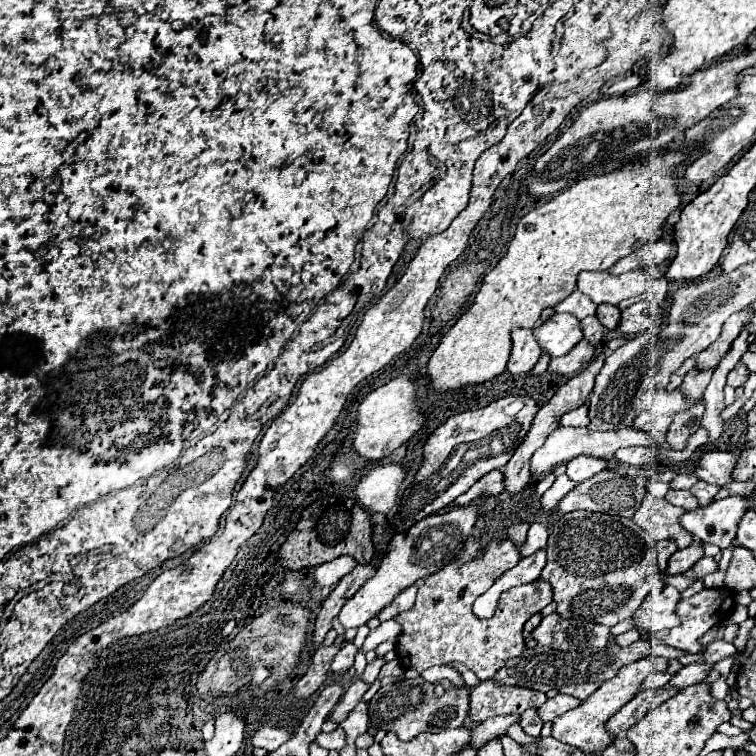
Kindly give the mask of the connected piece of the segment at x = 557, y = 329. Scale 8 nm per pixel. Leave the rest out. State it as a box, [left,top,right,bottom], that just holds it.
[533,313,583,357]

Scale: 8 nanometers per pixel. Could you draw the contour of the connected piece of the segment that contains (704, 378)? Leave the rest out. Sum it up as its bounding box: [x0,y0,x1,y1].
[681,369,713,399]

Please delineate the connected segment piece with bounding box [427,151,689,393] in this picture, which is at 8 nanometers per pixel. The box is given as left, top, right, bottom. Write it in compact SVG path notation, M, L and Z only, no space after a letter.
M669 151L663 155L645 155L641 161L627 163L615 171L589 175L569 189L561 191L551 201L529 211L517 225L517 235L513 237L507 255L497 263L497 267L485 275L483 285L475 297L475 303L459 321L447 331L439 347L429 359L429 379L437 393L457 391L465 385L475 385L493 379L505 371L511 353L511 329L515 325L535 327L541 311L563 301L573 289L575 279L581 271L607 271L613 263L627 257L637 245L645 245L663 237L663 225L671 211L681 205L679 179L675 179L677 169L685 165L689 151Z

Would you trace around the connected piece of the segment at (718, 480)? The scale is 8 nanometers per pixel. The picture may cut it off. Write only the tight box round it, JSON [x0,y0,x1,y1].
[695,451,737,487]

